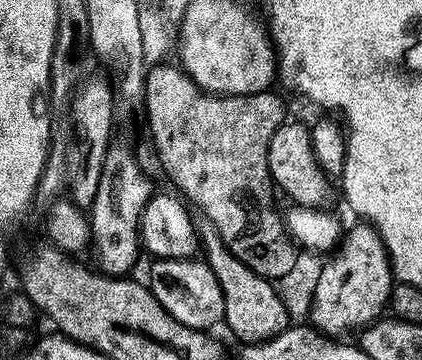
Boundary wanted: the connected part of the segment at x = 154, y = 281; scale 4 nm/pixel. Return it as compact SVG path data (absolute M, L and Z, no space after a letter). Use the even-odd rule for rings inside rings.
M156 259L148 269L146 284L149 291L158 299L161 307L178 323L191 329L211 330L211 325L220 325L224 319L224 296L214 271L203 259Z

